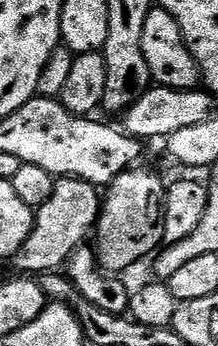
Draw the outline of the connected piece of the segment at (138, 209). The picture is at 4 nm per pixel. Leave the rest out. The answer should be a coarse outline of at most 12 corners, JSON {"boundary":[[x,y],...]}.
{"boundary":[[126,170],[105,190],[96,263],[127,270],[165,234],[165,182]]}

